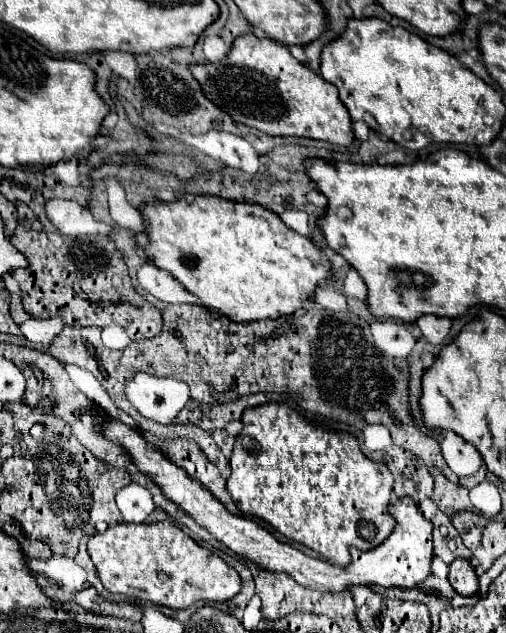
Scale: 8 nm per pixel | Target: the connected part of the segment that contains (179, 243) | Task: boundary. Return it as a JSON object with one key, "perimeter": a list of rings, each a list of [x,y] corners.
{"perimeter":[[[197,195],[191,203],[187,203],[183,197],[177,199],[177,201],[171,201],[171,203],[147,203],[141,209],[141,215],[143,215],[143,233],[145,233],[147,241],[145,241],[145,245],[139,245],[139,247],[145,253],[147,261],[153,263],[157,269],[169,271],[191,295],[201,299],[201,305],[207,311],[211,311],[215,315],[223,315],[223,317],[227,317],[235,323],[251,323],[251,321],[261,321],[261,319],[279,319],[279,317],[285,317],[285,315],[293,315],[297,309],[303,307],[303,301],[315,291],[315,287],[329,273],[329,269],[321,261],[321,249],[315,247],[309,241],[309,237],[297,235],[295,231],[285,227],[285,223],[279,219],[279,215],[275,215],[273,211],[269,211],[261,205],[255,205],[255,203],[237,203],[237,201],[221,199],[221,197],[215,197],[215,195]]]}

